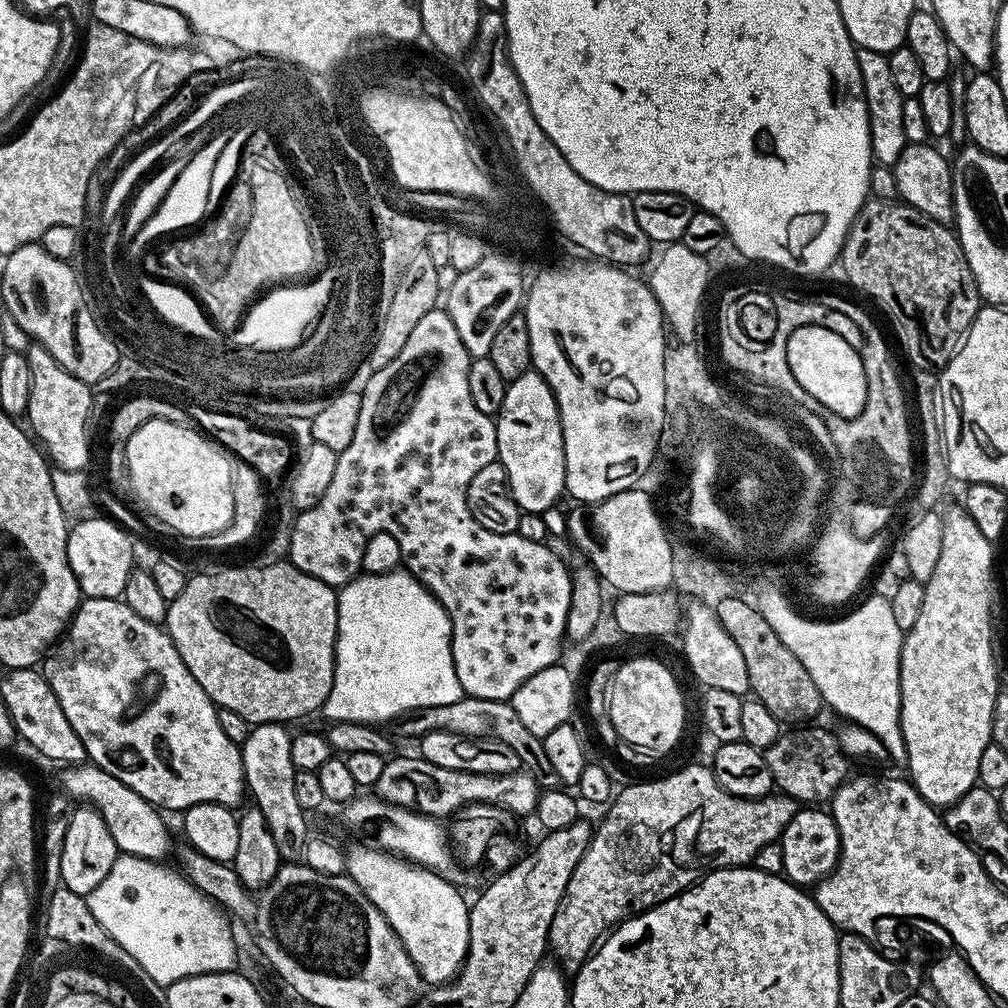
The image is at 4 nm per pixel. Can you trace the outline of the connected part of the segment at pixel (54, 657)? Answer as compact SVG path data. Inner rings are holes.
M81 599L80 606L76 609L76 614L66 629L66 635L49 651L43 661L42 675L47 678L50 690L54 690L54 698L58 698L58 706L62 706L62 714L66 714L70 726L74 726L74 734L78 734L78 738L82 738L85 757L97 768L106 770L106 774L114 774L114 778L118 778L118 782L126 782L126 786L130 786L130 790L134 790L134 794L146 798L146 802L150 802L155 808L161 810L169 808L170 811L177 812L177 814L199 804L221 804L235 809L236 803L242 798L245 799L246 789L240 749L237 744L230 742L230 738L226 738L222 726L218 726L216 705L206 694L206 690L202 690L202 686L198 686L194 674L190 674L190 670L186 670L186 662L182 662L167 631L161 625L146 622L146 618L138 618L138 614L134 614L134 610L130 610L130 606L126 606L123 599Z

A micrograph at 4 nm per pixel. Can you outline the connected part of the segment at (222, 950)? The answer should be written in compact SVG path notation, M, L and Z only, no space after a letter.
M117 855L114 866L110 866L110 874L94 886L94 890L86 897L90 906L90 914L102 922L102 926L158 982L167 986L182 978L190 978L198 974L211 972L231 972L236 964L236 940L232 937L232 924L229 913L219 907L216 901L204 896L179 871L171 872L164 862L138 858L137 856Z

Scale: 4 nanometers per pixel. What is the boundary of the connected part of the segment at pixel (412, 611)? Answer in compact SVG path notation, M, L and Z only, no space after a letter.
M397 570L386 574L374 574L369 576L361 574L354 580L348 581L339 589L336 605L338 606L338 626L336 627L336 665L334 666L334 682L330 694L326 698L322 712L328 715L329 721L349 720L355 724L370 724L384 726L384 723L395 721L406 712L412 712L415 708L426 706L450 706L450 702L458 702L463 698L462 682L458 682L458 674L454 670L454 658L452 657L452 623L443 606L436 601L431 592L424 585L412 577L407 570Z

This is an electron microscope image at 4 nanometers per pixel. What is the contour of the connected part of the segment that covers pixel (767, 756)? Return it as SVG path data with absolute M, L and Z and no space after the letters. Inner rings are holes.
M793 727L793 732L781 731L778 739L763 749L764 761L766 766L770 766L773 785L783 795L804 806L820 806L831 801L841 784L849 779L850 760L844 755L835 731L832 733L824 728L804 727Z

